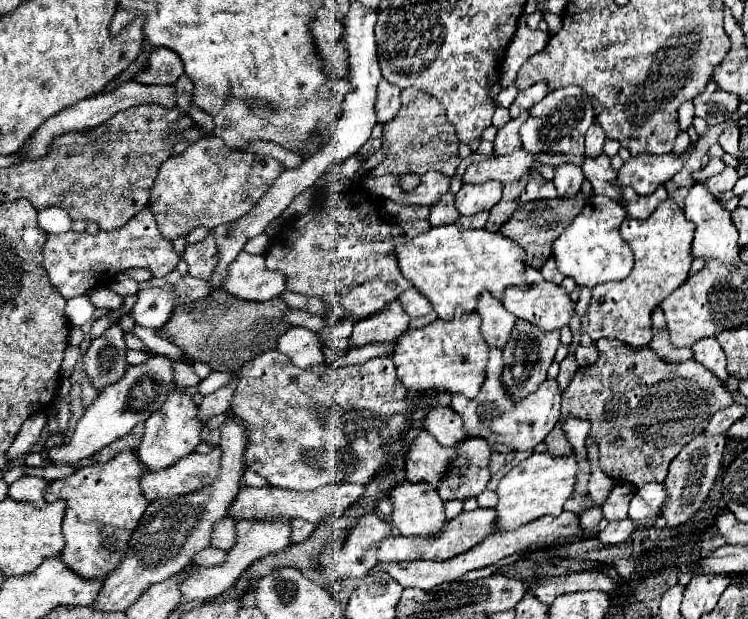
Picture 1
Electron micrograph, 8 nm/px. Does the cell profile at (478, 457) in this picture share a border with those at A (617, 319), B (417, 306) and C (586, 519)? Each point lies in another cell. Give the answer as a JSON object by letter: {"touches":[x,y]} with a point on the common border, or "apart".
{"A":"apart","B":"apart","C":"apart"}

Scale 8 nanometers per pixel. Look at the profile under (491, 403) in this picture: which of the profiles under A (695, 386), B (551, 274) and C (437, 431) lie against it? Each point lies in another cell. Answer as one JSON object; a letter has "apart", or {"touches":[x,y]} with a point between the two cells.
{"A":{"touches":[559,417]},"B":"apart","C":{"touches":[461,420]}}

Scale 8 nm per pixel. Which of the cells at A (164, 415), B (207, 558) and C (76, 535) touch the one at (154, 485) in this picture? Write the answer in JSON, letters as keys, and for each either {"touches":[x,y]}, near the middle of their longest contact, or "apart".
{"A":{"touches":[168,466]},"B":"apart","C":{"touches":[140,486]}}

